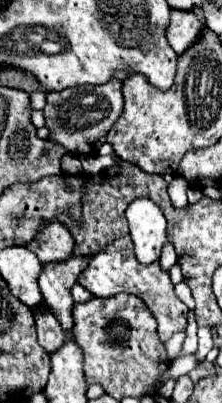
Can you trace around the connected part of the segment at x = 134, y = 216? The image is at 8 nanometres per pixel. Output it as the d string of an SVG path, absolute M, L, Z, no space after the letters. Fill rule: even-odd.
M138 197L128 205L126 219L130 225L130 237L136 247L136 257L142 263L156 261L166 241L168 225L164 213L160 213L160 207L148 197Z

